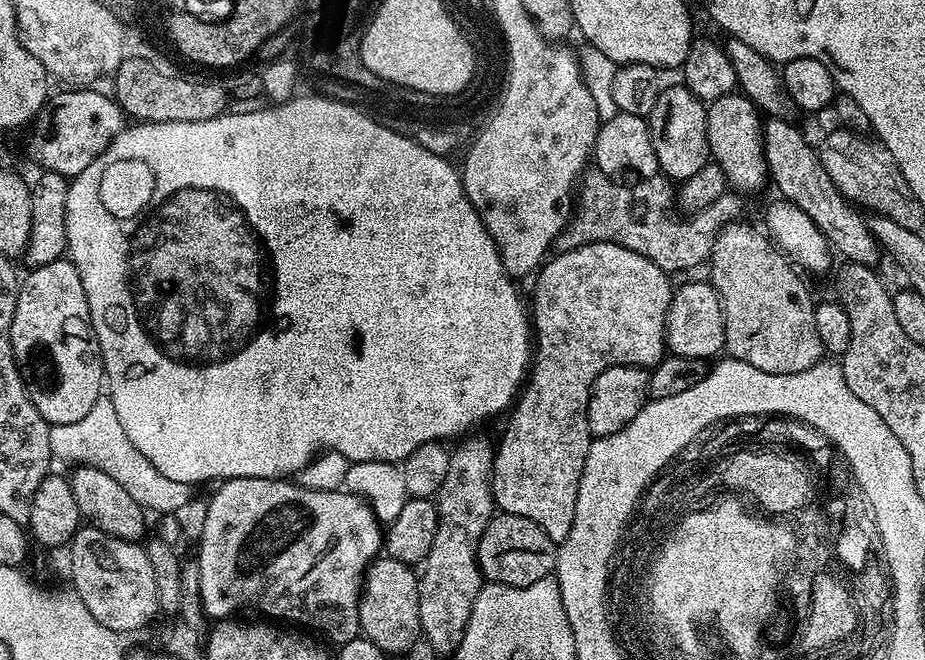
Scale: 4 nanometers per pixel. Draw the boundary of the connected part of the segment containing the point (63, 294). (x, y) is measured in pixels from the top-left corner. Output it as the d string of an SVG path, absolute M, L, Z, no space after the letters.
M61 258L50 262L41 268L32 268L29 276L23 277L22 283L19 285L16 293L16 305L14 306L14 322L10 326L10 342L12 343L12 353L16 359L16 365L20 371L20 377L24 379L24 385L28 391L30 402L34 402L34 410L38 410L38 414L42 414L42 418L48 425L53 424L69 424L70 422L78 422L82 418L86 418L86 414L90 410L90 406L94 406L94 402L102 395L102 389L106 384L104 375L104 360L100 357L100 347L96 341L96 331L92 329L92 319L90 318L90 310L86 302L86 290L82 290L82 278L78 274L78 270L72 264L71 260Z

